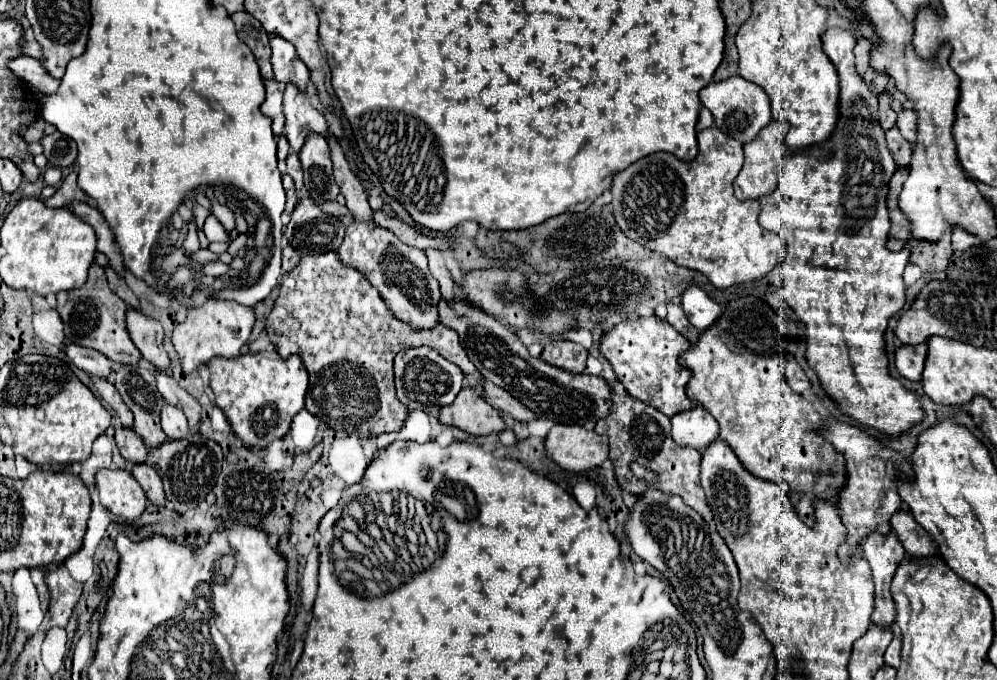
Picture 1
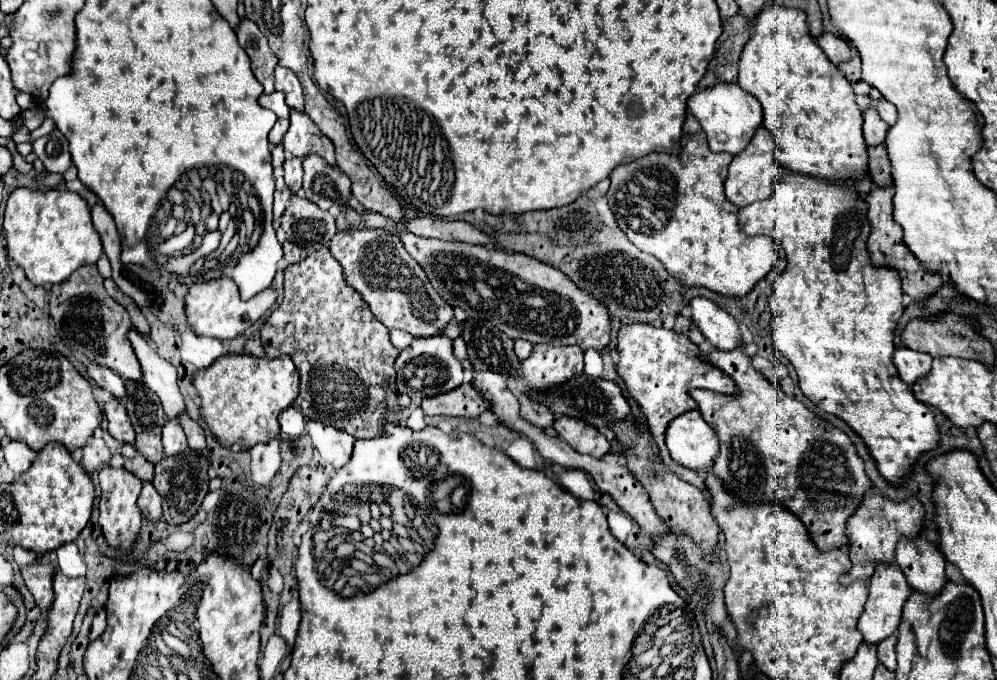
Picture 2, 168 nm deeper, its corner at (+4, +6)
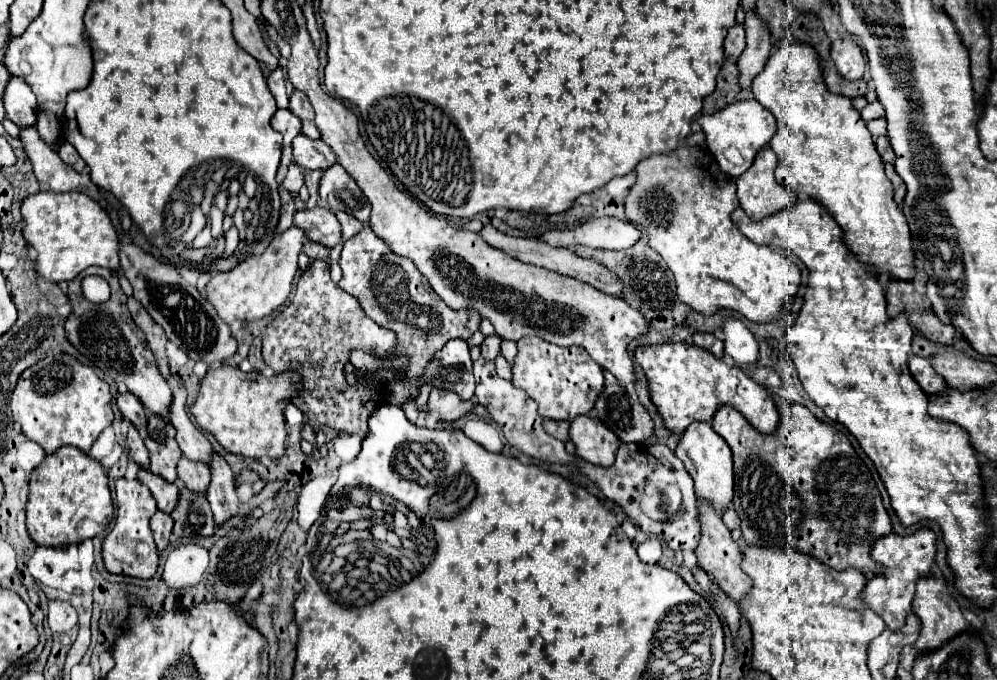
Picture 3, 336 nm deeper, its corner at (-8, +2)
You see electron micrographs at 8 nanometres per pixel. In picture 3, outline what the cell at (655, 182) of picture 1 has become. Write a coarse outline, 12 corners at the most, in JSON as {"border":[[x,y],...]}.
{"border":[[681,143],[635,167],[627,221],[703,315],[767,323],[799,269],[737,229],[735,179]]}

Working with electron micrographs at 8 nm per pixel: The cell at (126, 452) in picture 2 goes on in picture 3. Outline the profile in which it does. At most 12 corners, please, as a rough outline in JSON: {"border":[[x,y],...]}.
{"border":[[141,467],[137,479],[149,487],[157,507],[171,513],[179,487]]}

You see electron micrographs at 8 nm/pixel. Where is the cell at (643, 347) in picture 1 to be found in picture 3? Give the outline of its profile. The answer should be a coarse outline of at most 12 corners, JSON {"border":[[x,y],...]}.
{"border":[[673,341],[635,349],[651,401],[681,435],[723,403],[761,433],[779,411],[741,367]]}

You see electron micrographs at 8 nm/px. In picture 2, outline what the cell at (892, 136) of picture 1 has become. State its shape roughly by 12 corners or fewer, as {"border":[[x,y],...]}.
{"border":[[885,145],[869,147],[869,177],[891,187],[891,163]]}

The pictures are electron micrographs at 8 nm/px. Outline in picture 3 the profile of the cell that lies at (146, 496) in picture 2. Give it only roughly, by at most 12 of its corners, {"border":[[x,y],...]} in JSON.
{"border":[[157,511],[151,517],[157,551],[169,545],[173,519]]}

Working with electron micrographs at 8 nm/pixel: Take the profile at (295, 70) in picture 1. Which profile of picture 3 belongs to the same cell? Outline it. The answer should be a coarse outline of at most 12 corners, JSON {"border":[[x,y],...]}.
{"border":[[293,89],[289,109],[303,121],[307,137],[317,139],[313,107],[303,91]]}

